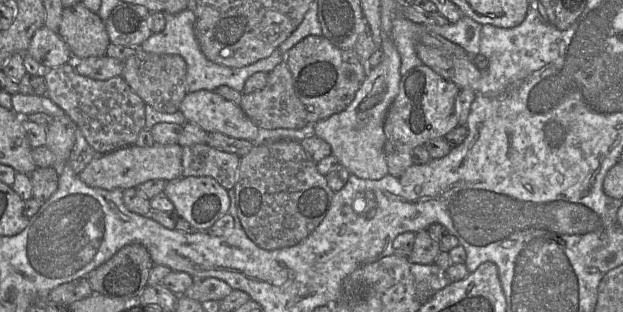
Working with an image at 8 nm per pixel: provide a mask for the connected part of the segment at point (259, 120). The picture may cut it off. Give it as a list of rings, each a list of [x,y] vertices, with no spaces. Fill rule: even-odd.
[[[286,61],[268,73],[268,82],[263,89],[243,94],[240,107],[258,128],[301,129],[310,122],[307,111],[295,92],[292,74]]]

